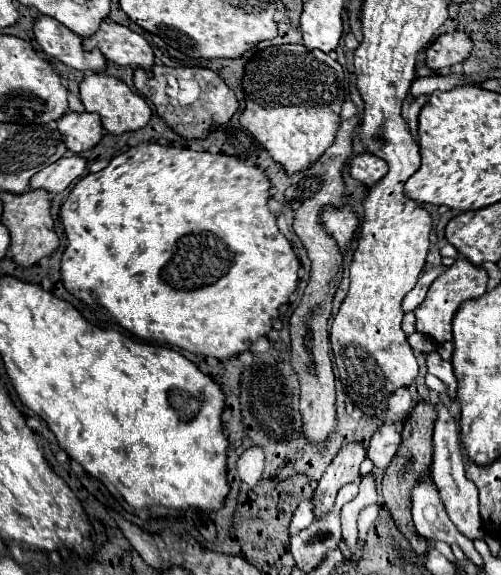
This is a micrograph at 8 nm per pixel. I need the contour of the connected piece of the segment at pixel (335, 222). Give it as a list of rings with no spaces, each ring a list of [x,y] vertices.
[[[343,205],[341,209],[327,207],[321,213],[321,223],[327,229],[327,233],[333,235],[333,239],[337,241],[341,251],[349,249],[349,243],[357,231],[357,215],[353,213],[353,209],[349,205]]]

